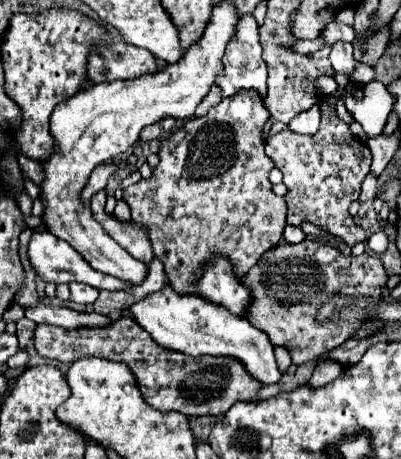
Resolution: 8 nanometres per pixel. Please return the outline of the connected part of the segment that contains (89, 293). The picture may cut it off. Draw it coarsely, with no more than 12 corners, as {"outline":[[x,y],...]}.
{"outline":[[71,282],[71,300],[93,304],[97,290]]}

